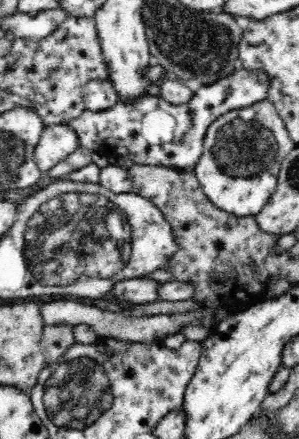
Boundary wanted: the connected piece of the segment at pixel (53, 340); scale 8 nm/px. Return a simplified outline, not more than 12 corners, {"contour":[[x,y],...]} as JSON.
{"contour":[[71,323],[44,326],[41,346],[46,364],[77,342]]}

